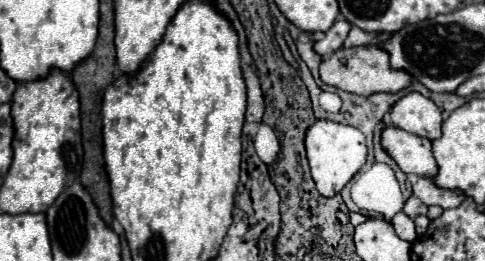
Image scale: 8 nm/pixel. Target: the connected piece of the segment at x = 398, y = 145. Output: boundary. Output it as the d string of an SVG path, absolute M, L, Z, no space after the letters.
M390 126L382 132L382 146L396 160L404 174L416 174L424 178L436 176L436 158L432 152L432 142L428 138Z

